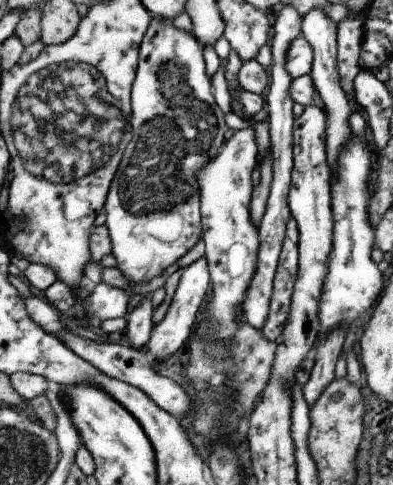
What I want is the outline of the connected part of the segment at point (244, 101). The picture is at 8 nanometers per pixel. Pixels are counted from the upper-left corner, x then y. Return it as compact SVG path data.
M232 48L227 58L224 76L231 95L231 112L242 119L248 119L256 116L267 105L267 100L262 98L260 94L248 92L242 87L240 78L238 78L242 63L242 58Z

